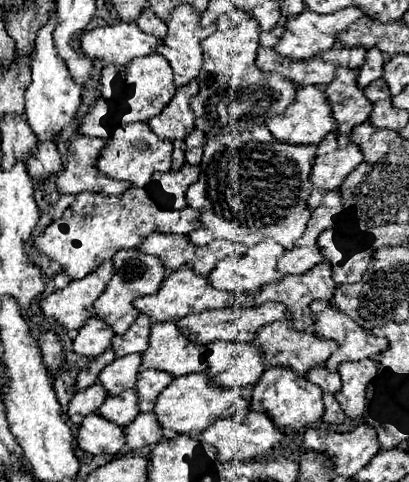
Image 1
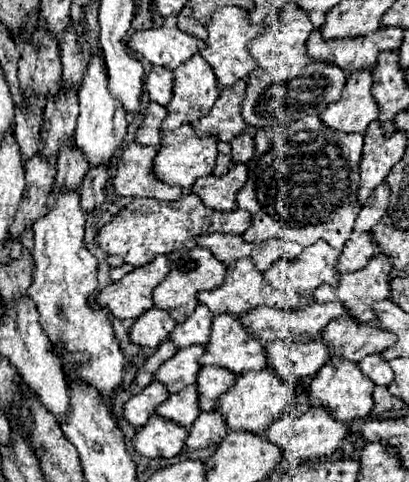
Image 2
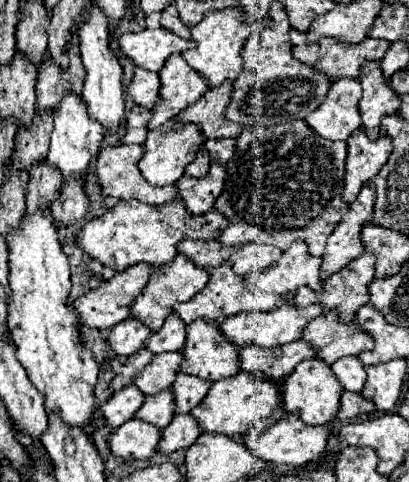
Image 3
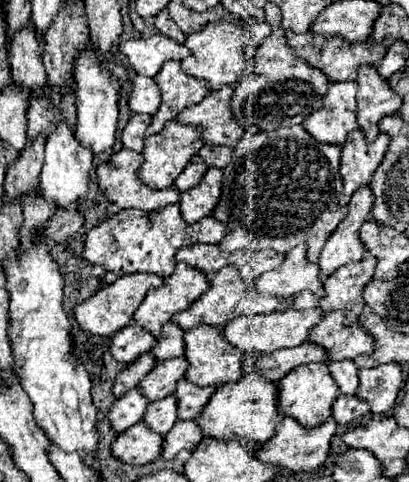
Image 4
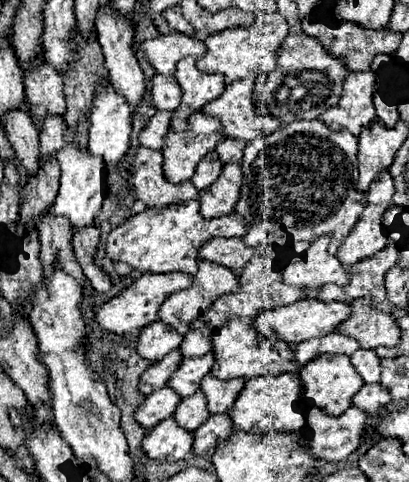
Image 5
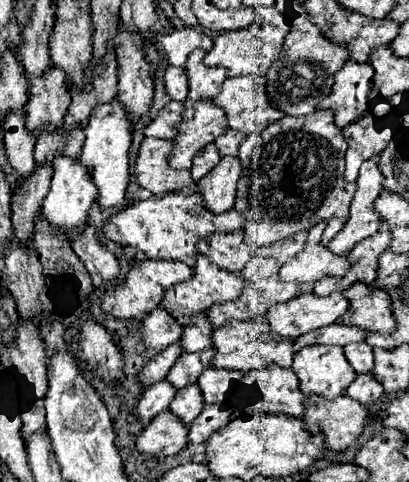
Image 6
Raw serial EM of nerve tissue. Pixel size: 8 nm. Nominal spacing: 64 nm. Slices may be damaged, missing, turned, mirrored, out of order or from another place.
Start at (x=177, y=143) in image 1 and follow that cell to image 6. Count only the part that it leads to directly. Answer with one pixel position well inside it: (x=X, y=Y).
(x=205, y=162)

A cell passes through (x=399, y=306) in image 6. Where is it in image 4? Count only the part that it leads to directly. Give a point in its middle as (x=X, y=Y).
(x=390, y=346)

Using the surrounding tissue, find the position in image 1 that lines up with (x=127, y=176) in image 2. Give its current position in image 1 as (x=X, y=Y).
(x=81, y=168)

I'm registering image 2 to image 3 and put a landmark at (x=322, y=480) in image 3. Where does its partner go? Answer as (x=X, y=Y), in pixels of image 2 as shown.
(x=355, y=471)

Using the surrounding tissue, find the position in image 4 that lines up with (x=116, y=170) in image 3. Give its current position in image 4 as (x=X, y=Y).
(x=109, y=179)

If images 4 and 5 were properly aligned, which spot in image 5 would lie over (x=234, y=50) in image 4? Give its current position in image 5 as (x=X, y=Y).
(x=245, y=47)

